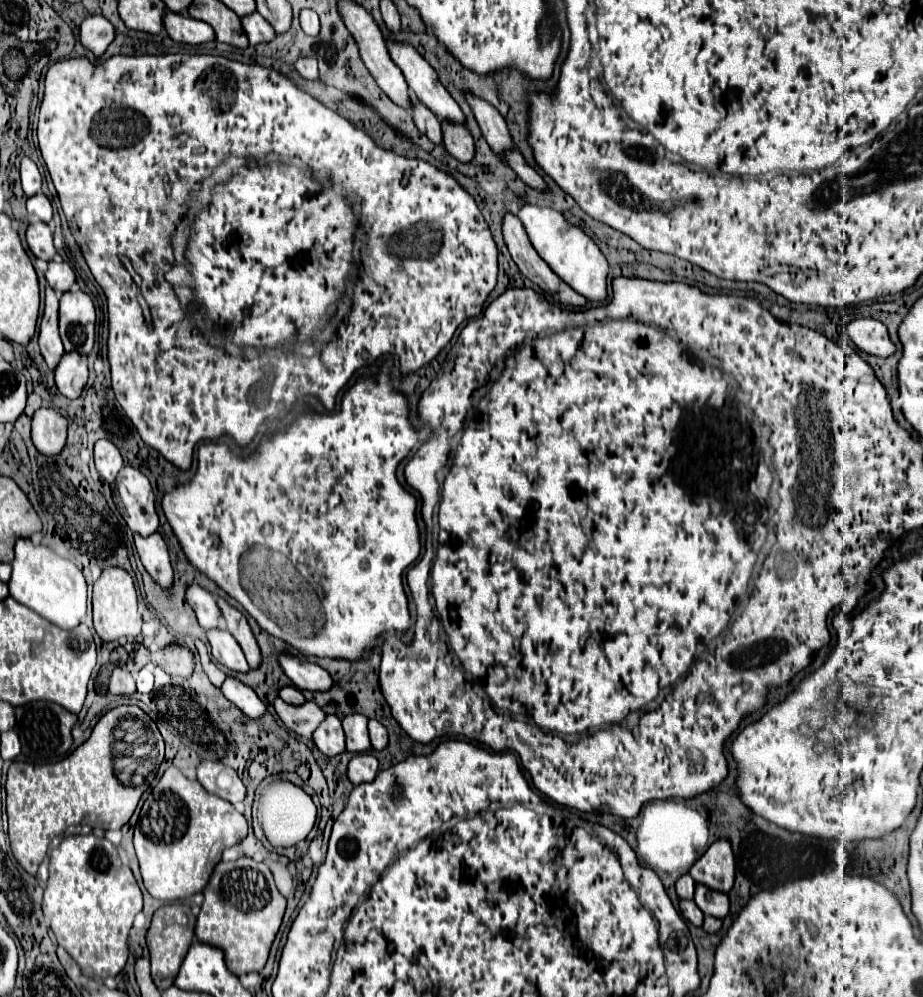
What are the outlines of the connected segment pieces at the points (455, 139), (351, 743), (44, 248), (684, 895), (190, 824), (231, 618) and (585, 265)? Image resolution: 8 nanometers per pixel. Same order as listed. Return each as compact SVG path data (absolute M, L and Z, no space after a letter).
M444 124L444 148L448 150L450 156L454 156L458 162L472 162L476 148L470 132L462 124Z
M350 714L342 720L346 732L346 750L366 752L372 748L368 738L368 718L362 714Z
M44 222L30 224L26 230L26 240L36 258L42 258L46 262L50 262L54 258L56 248L52 244L52 232L50 232L48 224L44 224Z
M684 874L678 882L676 882L676 892L682 900L692 900L694 898L694 880L690 874Z
M170 766L148 794L134 826L134 848L146 890L164 902L202 892L222 850L242 842L246 834L248 822L230 802L206 792L198 780L192 782L176 766Z
M218 600L218 604L220 604L222 616L224 616L224 620L226 620L226 630L228 630L228 632L236 638L236 642L240 644L242 652L246 654L246 660L248 660L250 668L252 668L252 670L260 668L260 664L262 664L262 654L260 654L258 642L256 642L250 626L248 626L248 622L246 622L246 618L244 618L236 608L232 608L228 602Z
M526 204L520 208L518 218L520 218L534 250L538 252L538 256L552 268L552 272L556 272L556 276L560 280L564 280L572 290L586 296L588 300L602 302L608 296L606 278L608 278L610 266L608 266L604 254L600 252L600 248L594 244L594 240L588 234L584 234L580 228L568 224L566 218L554 208L540 208L534 204Z

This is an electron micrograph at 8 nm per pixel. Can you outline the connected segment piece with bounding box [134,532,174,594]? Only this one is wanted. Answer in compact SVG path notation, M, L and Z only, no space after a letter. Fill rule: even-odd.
M156 532L152 536L134 536L136 542L136 550L138 556L146 568L146 572L152 576L152 580L156 580L156 584L160 586L162 592L170 594L172 586L174 586L174 572L170 566L170 558L168 558L168 548L164 538Z

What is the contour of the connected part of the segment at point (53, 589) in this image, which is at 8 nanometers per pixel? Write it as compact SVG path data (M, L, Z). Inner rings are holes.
M28 538L16 542L16 558L12 562L12 578L8 582L10 596L58 628L72 630L86 616L86 580L80 568L54 554L48 546L36 546Z

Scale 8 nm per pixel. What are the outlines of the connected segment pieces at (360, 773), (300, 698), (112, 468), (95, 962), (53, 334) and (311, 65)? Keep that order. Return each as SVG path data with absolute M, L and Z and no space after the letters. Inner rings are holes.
M360 754L354 756L348 764L348 778L352 784L362 784L362 782L372 782L378 772L378 760L372 754Z
M286 686L286 688L282 688L282 690L280 690L280 698L282 698L284 702L288 702L288 704L296 704L296 706L300 706L300 704L306 702L304 694L302 694L298 688L294 688L294 686Z
M98 440L94 446L94 460L96 460L96 470L106 482L114 482L118 472L122 470L124 462L118 452L118 448L110 440Z
M78 834L78 836L68 836L68 838L64 838L62 844L60 844L56 850L52 850L52 854L50 854L50 878L48 878L48 886L46 886L46 890L44 890L42 910L44 910L44 916L50 920L50 928L52 928L54 936L56 936L58 944L60 944L62 948L66 948L66 952L78 962L78 966L80 966L80 968L90 968L96 978L106 978L106 976L116 976L116 974L124 968L124 964L126 964L126 960L128 960L128 932L130 932L130 928L132 928L134 916L142 910L142 892L140 892L140 888L138 888L138 882L136 882L132 870L130 870L126 864L122 864L122 860L120 860L116 848L112 846L112 842L108 842L106 838L92 836L92 834L90 834L90 836Z
M46 288L46 308L40 324L40 350L50 370L54 370L64 354L64 346L58 334L58 296L52 288Z
M298 58L298 62L294 66L296 66L296 70L298 70L298 74L302 78L318 80L318 64L316 64L316 60L312 60L312 58Z

